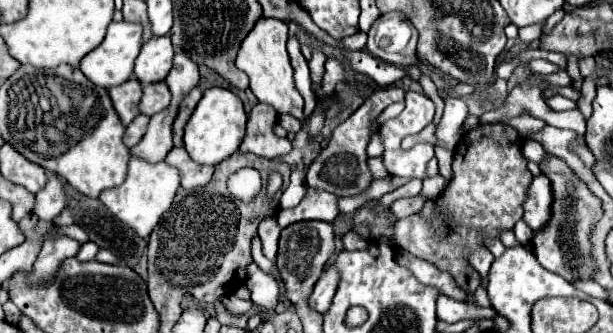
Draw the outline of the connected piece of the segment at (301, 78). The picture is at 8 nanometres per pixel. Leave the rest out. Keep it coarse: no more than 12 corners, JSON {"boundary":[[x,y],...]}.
{"boundary":[[296,37],[288,39],[294,85],[306,101],[308,118],[316,105],[310,89],[310,69]]}

